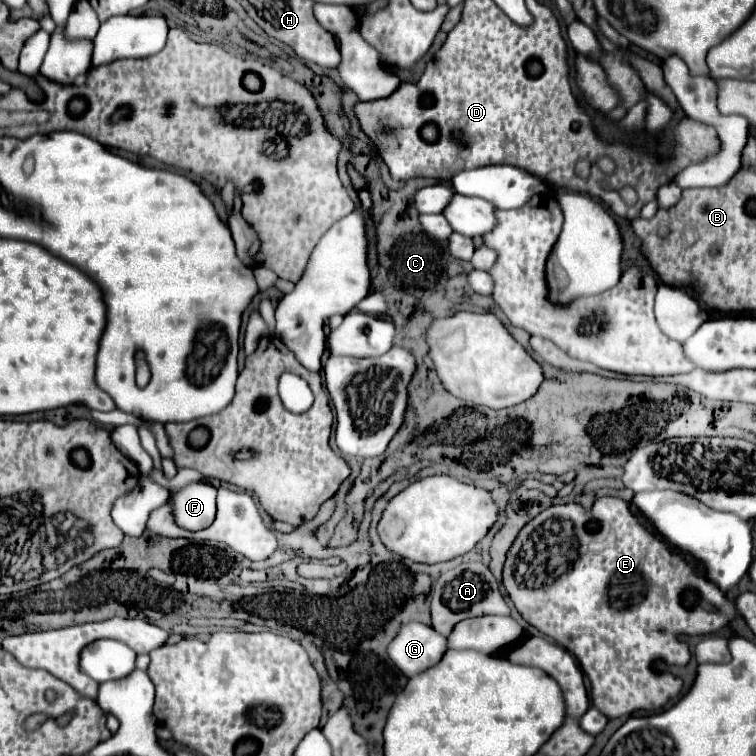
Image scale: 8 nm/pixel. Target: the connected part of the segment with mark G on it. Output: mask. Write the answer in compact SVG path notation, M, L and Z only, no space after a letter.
M407 623L401 627L393 643L389 643L389 659L405 677L413 677L443 657L447 639L425 623Z

